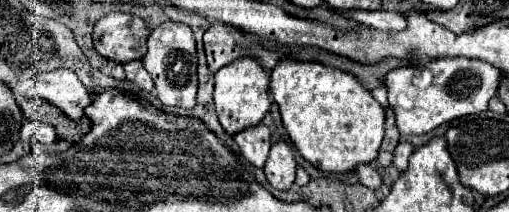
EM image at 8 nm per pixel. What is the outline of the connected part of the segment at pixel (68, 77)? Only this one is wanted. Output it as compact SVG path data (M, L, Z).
M56 69L36 75L32 79L32 87L26 91L26 97L46 99L74 121L84 115L84 109L94 99L92 93L84 89L84 83L70 69Z

